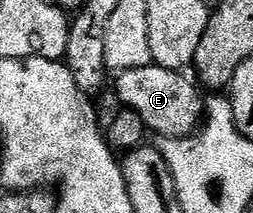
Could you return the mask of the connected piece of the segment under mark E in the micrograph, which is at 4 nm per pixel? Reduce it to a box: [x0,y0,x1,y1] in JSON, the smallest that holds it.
[114,64,204,139]

